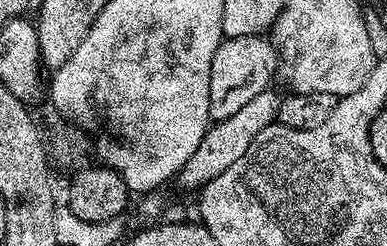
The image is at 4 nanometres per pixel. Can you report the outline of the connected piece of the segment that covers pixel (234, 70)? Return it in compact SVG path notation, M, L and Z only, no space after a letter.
M265 36L223 39L212 59L212 79L208 83L211 122L223 121L236 115L236 111L247 106L256 95L260 95L260 91L271 88L270 80L276 77L279 65L273 42Z

